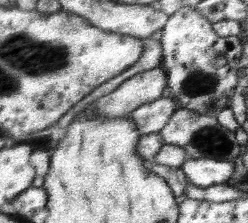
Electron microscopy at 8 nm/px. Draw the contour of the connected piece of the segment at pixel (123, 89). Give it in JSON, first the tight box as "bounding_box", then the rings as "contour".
{"bounding_box":[90,66,168,120],"contour":[[[161,66],[138,73],[115,91],[94,102],[90,110],[96,110],[98,118],[108,120],[128,116],[142,105],[159,100],[162,95],[167,94],[168,84],[167,71]]]}

